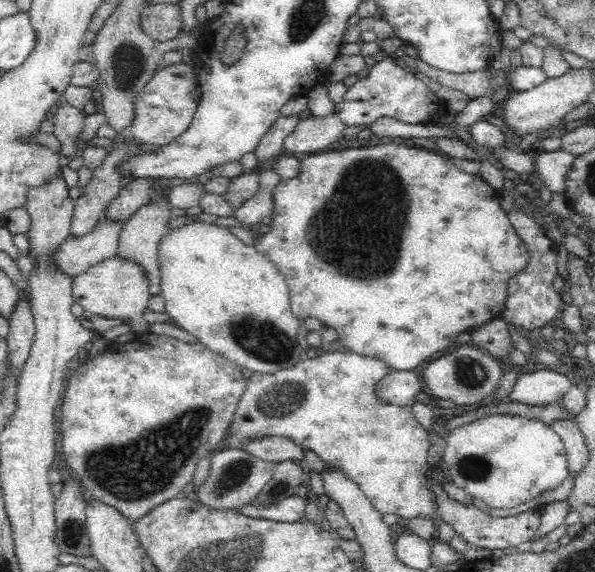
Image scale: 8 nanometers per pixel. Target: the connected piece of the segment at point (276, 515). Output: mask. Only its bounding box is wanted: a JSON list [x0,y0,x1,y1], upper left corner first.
[235,496,307,523]

